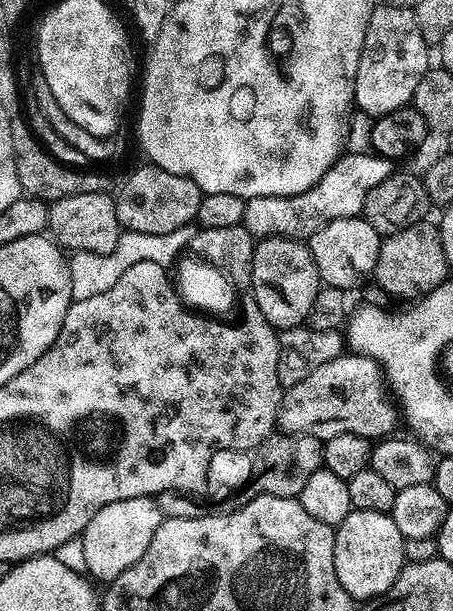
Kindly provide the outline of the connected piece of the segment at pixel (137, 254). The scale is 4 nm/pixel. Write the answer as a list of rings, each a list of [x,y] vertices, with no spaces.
[[[192,226],[179,228],[170,234],[138,234],[124,230],[118,238],[118,246],[114,246],[110,254],[71,253],[68,269],[72,299],[94,298],[94,294],[103,294],[105,290],[110,290],[110,286],[114,286],[114,282],[118,282],[118,278],[122,278],[122,274],[126,274],[126,270],[130,270],[130,266],[138,266],[138,262],[171,265],[191,245],[195,233],[196,228]]]

